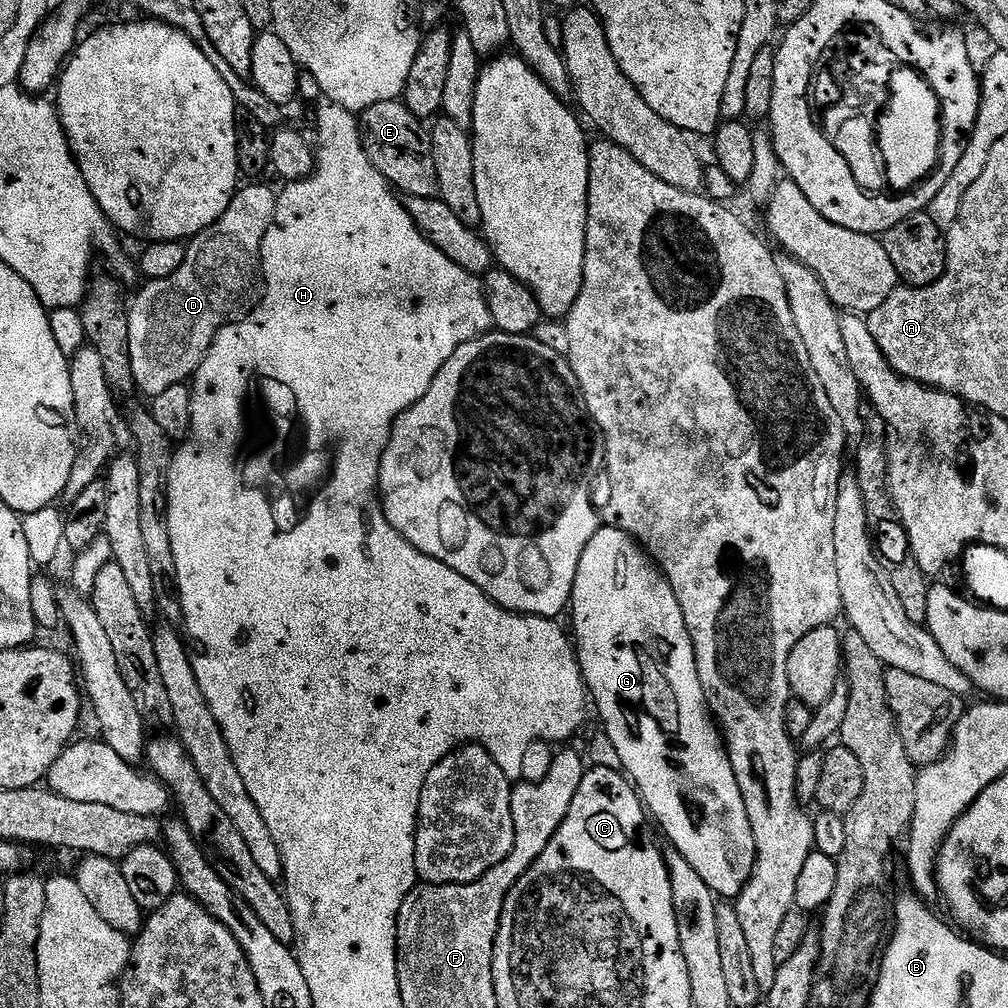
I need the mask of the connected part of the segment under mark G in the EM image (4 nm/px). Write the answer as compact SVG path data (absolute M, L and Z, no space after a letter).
M600 527L590 538L586 550L582 550L582 558L578 562L578 574L574 578L574 590L570 601L572 612L572 628L576 659L580 662L580 672L584 676L586 691L591 703L600 711L600 720L604 723L603 735L614 742L614 750L618 750L618 758L622 758L624 772L630 777L645 809L651 819L660 823L662 831L668 835L667 843L698 870L702 882L710 886L710 890L720 898L735 898L746 886L756 865L756 847L754 846L754 830L750 830L750 818L746 814L746 802L742 802L742 790L738 790L738 778L734 778L734 766L724 747L723 735L716 723L716 717L708 708L706 694L702 690L702 682L698 678L698 666L694 654L694 642L690 638L690 630L686 630L686 618L682 618L682 606L678 606L678 598L674 598L674 590L663 572L652 563L652 557L626 534L617 528Z

